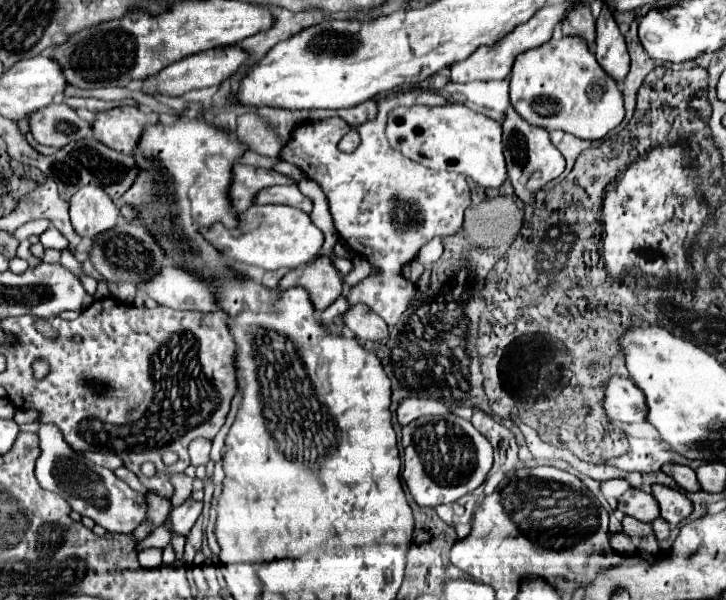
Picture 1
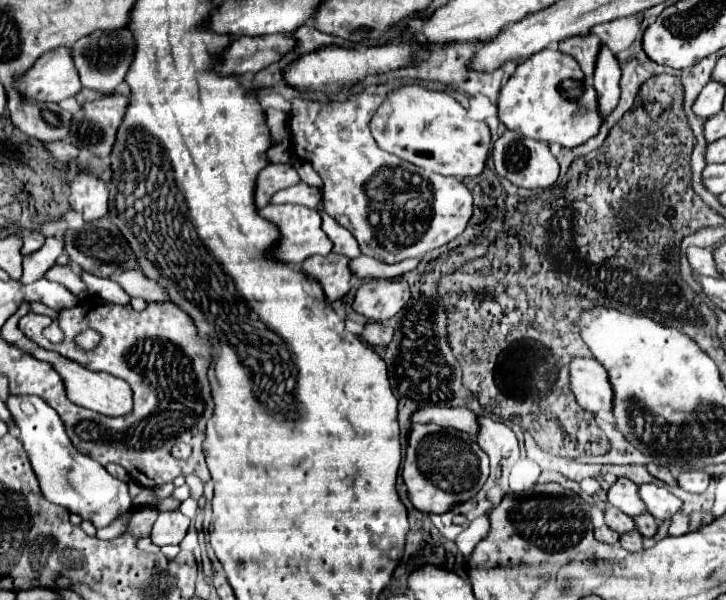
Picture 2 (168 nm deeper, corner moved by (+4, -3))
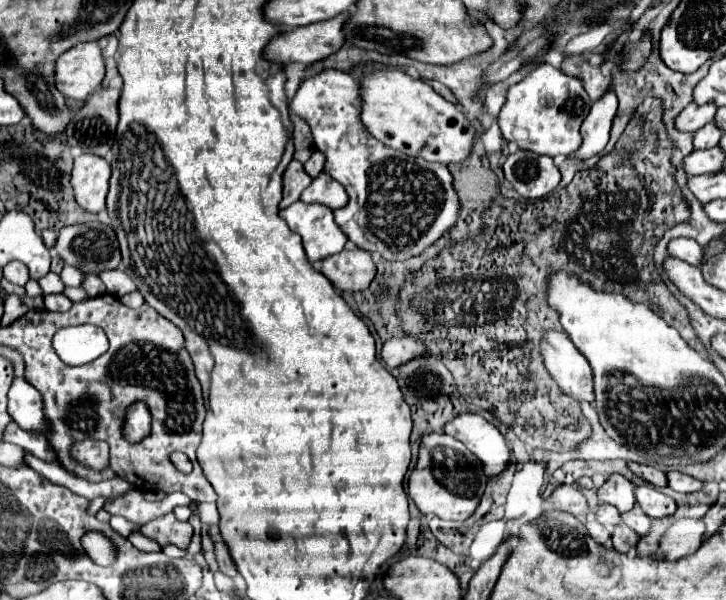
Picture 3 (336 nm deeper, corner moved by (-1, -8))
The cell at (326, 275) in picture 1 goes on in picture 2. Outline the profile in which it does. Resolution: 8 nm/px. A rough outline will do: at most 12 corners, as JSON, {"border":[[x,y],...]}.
{"border":[[344,255],[310,257],[302,273],[320,283],[326,301],[352,287]]}

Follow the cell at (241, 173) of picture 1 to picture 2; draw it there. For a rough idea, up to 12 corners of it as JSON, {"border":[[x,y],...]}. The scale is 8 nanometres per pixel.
{"border":[[268,165],[258,173],[256,209],[276,191],[298,185],[292,165]]}

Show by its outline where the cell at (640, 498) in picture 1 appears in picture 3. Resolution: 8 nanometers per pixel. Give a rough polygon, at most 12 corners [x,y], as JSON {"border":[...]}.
{"border":[[611,474],[597,498],[627,512],[635,506],[635,484]]}

